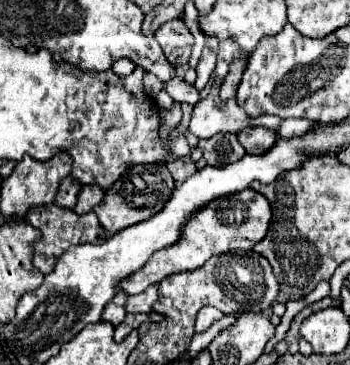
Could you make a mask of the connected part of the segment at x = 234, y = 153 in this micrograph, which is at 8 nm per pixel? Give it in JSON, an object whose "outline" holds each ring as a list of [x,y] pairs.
{"outline":[[[218,134],[208,140],[200,140],[198,146],[204,152],[204,160],[208,166],[228,166],[232,162],[238,162],[246,152],[240,146],[236,134]]]}

